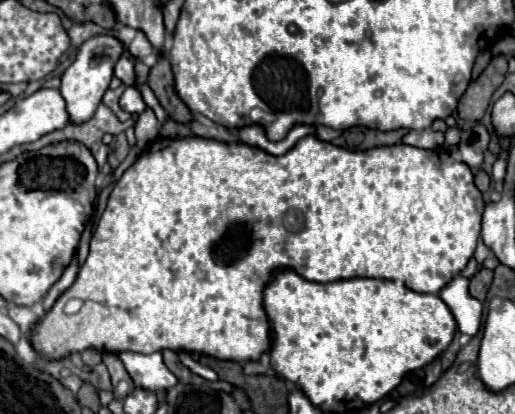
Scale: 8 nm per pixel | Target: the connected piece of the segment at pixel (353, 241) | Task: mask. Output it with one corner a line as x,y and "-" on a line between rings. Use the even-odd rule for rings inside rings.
308,135
296,143
294,149
290,149
286,155
274,157
264,153
262,149
248,147
244,143
222,143
202,137
184,137
184,139
164,139
158,137
148,151
144,151
138,161
118,179
114,185
106,211
100,217
100,223
92,235
90,241
90,255
84,261
84,267
80,267
78,277
74,285
60,295
60,299
54,303
52,311
48,311
32,329
30,341
34,345
34,351
42,357
50,357
54,361
60,361
72,353
82,353
84,349
96,349
96,351
138,351
138,353
154,353
162,349
174,349
174,351
188,351
188,353
204,353
214,359
230,359
230,361
254,361
260,357
260,353
270,349
270,323
266,319
264,307
262,307
262,289
272,279
272,273
280,267
290,267
298,275
302,275
308,281
338,281
338,279
352,279
352,277
378,277
388,281
400,281
412,291
418,293
438,293
454,275
458,275
468,259
472,257
476,249
476,241
480,235
480,219
482,219
482,195
474,185
474,175
468,169
468,165
462,165
452,153
446,153
444,149
418,149
412,145
390,145
390,147
376,147
368,151
346,151
340,147
334,147
332,143
320,141
316,135
-
414,247
420,247
418,251
430,251
428,265
422,265
420,261
404,261
402,251
410,253
-
68,299
80,299
84,301
82,309
76,315
66,315
64,305

